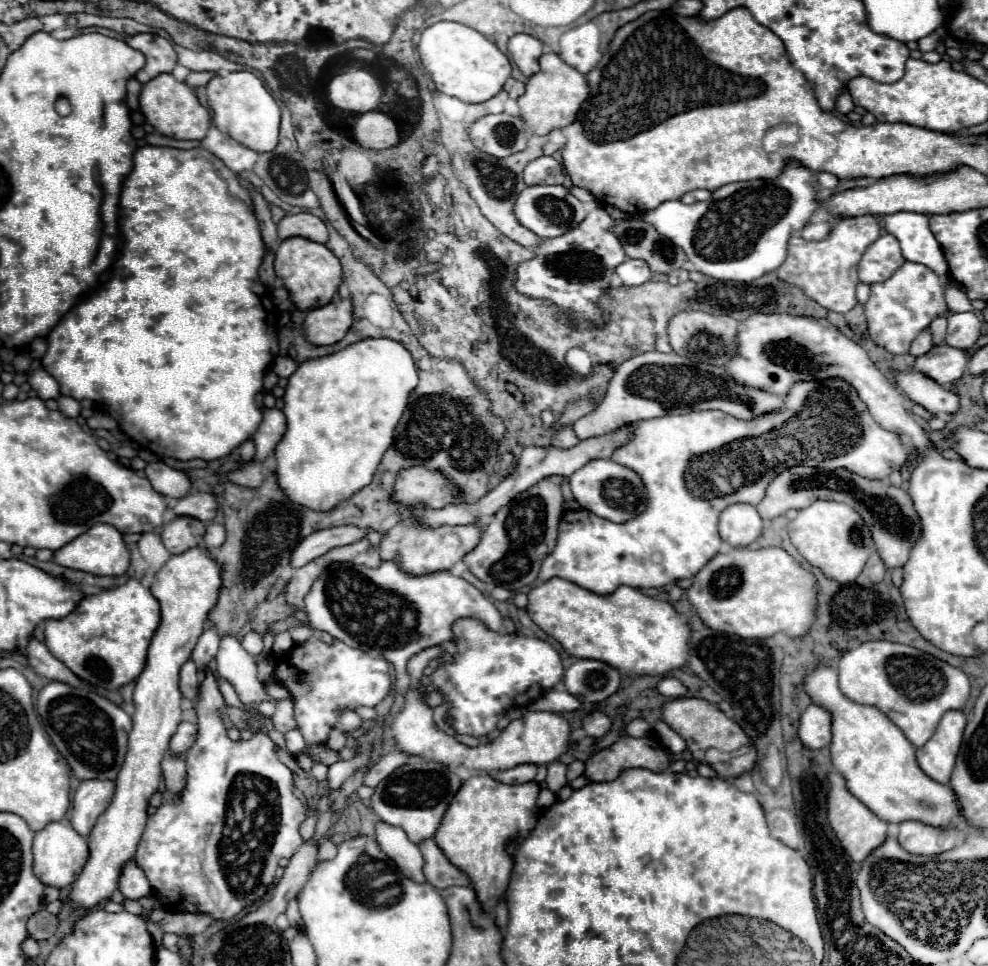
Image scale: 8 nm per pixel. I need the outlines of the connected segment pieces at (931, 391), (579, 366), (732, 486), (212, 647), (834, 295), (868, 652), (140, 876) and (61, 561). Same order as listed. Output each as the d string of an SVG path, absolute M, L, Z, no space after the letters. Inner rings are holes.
M918 371L900 373L896 377L896 385L918 405L922 405L926 411L934 415L952 415L960 409L958 395L944 389L936 381L928 379L926 375Z
M572 347L572 349L566 351L566 365L578 375L588 375L590 369L592 369L588 353L580 347Z
M842 379L800 381L786 395L782 409L764 413L750 421L734 419L722 411L688 411L660 419L634 421L624 427L632 431L632 437L626 445L612 453L612 461L636 471L640 479L644 479L644 487L648 491L648 507L644 509L644 515L638 515L628 523L612 523L586 509L566 509L560 519L556 547L546 555L540 567L540 583L560 577L596 595L610 595L622 585L650 589L690 579L722 547L722 539L718 535L720 511L732 503L758 505L766 487L782 469L810 465L832 471L836 467L844 467L856 475L864 475L866 479L882 481L888 479L892 471L908 467L908 447L900 443L896 433L886 431L870 417L868 407L864 407L858 393Z
M208 619L204 623L204 631L194 647L194 653L192 653L192 659L200 669L200 679L204 679L204 669L208 667L210 659L214 659L214 655L218 653L218 645L220 645L220 635L216 633L214 623Z
M864 215L864 217L850 217L850 219L840 219L830 237L824 241L806 241L798 235L792 235L788 243L788 257L776 271L776 275L800 287L810 299L820 303L822 307L838 313L850 311L858 301L856 301L856 285L858 285L858 273L856 267L868 249L876 239L880 237L878 229L878 219L874 215Z
M866 641L842 653L838 661L838 681L840 681L840 691L848 699L862 705L874 705L882 713L886 713L888 719L902 729L902 733L908 737L908 741L914 747L922 747L934 735L946 711L962 709L970 697L970 683L968 683L968 677L962 673L962 669L952 667L916 647L900 645L892 641Z
M130 861L120 877L120 893L124 895L124 899L140 899L140 897L148 897L152 893L152 887L144 875L144 871Z
M96 523L96 527L90 527L84 535L76 537L72 543L66 543L58 551L54 551L52 561L68 569L80 569L94 575L124 575L130 565L130 553L122 541L122 533L116 531L116 527Z

